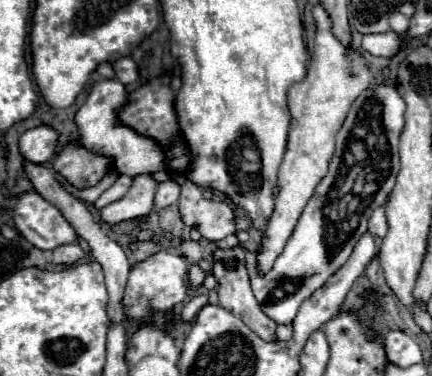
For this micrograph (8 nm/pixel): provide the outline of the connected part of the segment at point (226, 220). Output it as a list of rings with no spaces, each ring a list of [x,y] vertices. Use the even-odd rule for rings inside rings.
[[[187,180],[181,186],[179,210],[189,226],[197,226],[205,240],[219,242],[235,234],[235,210],[229,202],[205,200],[201,188]]]

